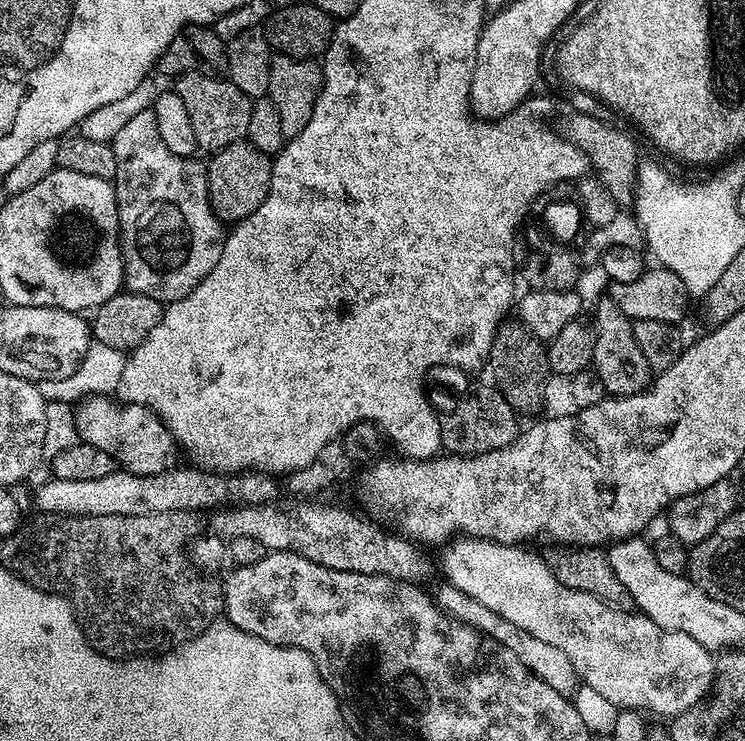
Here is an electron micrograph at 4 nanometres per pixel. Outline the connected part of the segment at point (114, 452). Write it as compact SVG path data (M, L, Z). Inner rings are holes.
M89 395L75 405L79 439L110 454L125 472L139 476L162 474L177 467L178 445L170 430L145 404L121 402L111 395Z

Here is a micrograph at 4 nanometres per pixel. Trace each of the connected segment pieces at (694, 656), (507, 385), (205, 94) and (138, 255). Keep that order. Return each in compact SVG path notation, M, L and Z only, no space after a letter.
M475 536L456 538L443 549L445 552L440 556L438 568L439 571L440 568L444 571L444 580L462 594L482 602L487 609L494 610L495 614L500 614L539 641L562 650L570 658L577 677L602 694L603 698L608 698L617 709L649 708L660 716L671 718L693 708L709 695L707 692L712 688L712 679L715 681L718 676L718 664L713 653L694 642L690 634L671 632L639 611L624 612L620 607L610 605L594 594L564 586L552 573L543 555L535 556L526 549L527 547L514 544L477 540Z
M504 322L496 329L487 367L492 368L492 376L496 379L495 391L504 397L513 412L536 412L543 406L544 391L548 388L548 376L550 377L548 354L545 345L536 340L521 323Z
M184 70L174 80L174 91L180 95L182 103L190 113L197 149L204 151L205 148L208 154L221 152L231 144L241 143L247 137L253 106L245 89L234 86L227 78L219 80L216 76L219 75L209 74L204 70Z
M152 110L138 114L131 122L126 122L126 127L113 138L111 146L116 159L114 187L116 189L116 205L120 215L120 245L124 251L124 282L127 291L134 294L146 294L146 298L154 298L159 304L170 305L175 300L186 298L186 294L190 294L190 290L194 290L194 286L198 286L202 282L202 278L206 278L206 274L210 274L210 270L214 270L214 266L218 266L218 258L224 249L226 228L212 211L212 199L208 196L208 169L203 163L199 164L199 159L173 154L166 147L166 142L162 142L162 134L158 132L155 111Z

